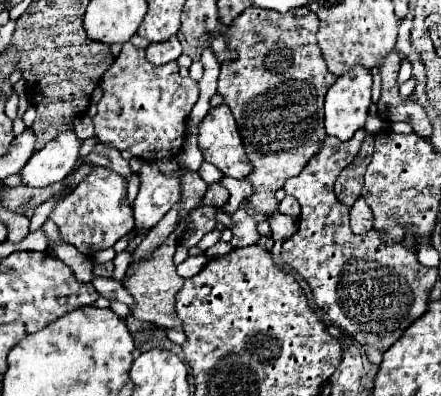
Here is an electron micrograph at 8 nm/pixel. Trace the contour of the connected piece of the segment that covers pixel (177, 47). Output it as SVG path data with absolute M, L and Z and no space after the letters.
M172 36L168 38L166 42L154 42L146 48L146 56L152 64L160 66L160 64L166 64L166 62L172 62L176 60L178 56L182 54L182 44L178 40L178 36Z

